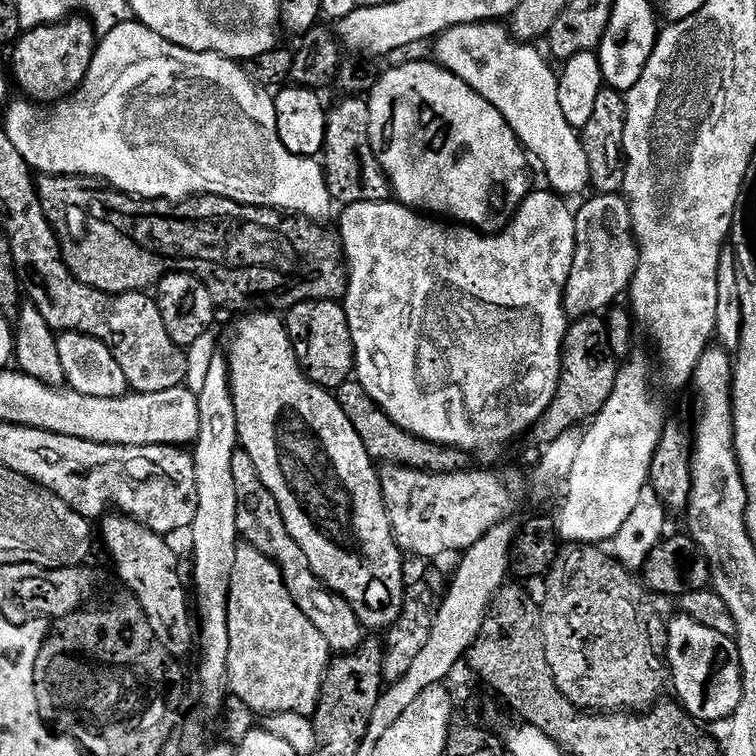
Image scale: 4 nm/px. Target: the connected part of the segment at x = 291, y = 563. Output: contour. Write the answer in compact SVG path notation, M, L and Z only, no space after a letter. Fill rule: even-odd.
M237 450L234 454L234 491L238 494L238 530L240 540L254 546L262 554L266 554L280 567L282 578L286 582L286 590L290 590L290 598L294 598L294 606L310 618L310 622L326 638L329 649L336 654L355 652L365 643L366 629L354 614L350 602L343 600L338 593L331 592L323 582L310 570L310 562L306 562L306 554L302 554L302 546L290 538L290 530L286 530L286 522L282 522L282 510L278 510L278 502L274 502L274 494L266 490L266 482L258 478L250 454Z

